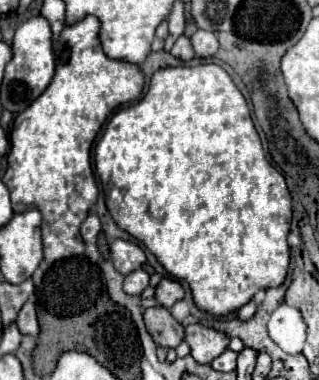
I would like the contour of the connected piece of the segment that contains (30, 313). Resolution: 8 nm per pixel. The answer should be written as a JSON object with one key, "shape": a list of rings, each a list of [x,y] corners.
{"shape":[[[28,300],[22,310],[18,312],[18,320],[16,320],[16,326],[22,334],[28,334],[28,336],[36,336],[38,334],[38,320],[36,320],[36,308],[34,308],[34,302]]]}

